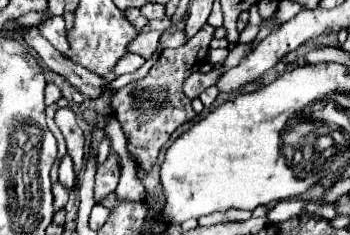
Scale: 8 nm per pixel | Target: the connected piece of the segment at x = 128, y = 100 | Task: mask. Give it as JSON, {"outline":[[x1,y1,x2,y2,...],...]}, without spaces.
{"outline":[[204,25,184,47,164,51,162,57,158,59,158,63,146,75,146,79,142,79,138,83,130,83,118,91,112,91,112,95,110,95,112,107,118,115,122,131,128,139,126,147,130,151,130,157,134,159,134,163,138,163,138,167,142,167,144,173,148,173,154,167,160,149,172,137,172,133,180,125,184,125,196,117,196,113,190,105,190,99,182,91,182,85,184,85,186,77,190,77,194,67,208,59,208,49,210,49,210,41,214,39,214,31,216,29,212,25]]}

